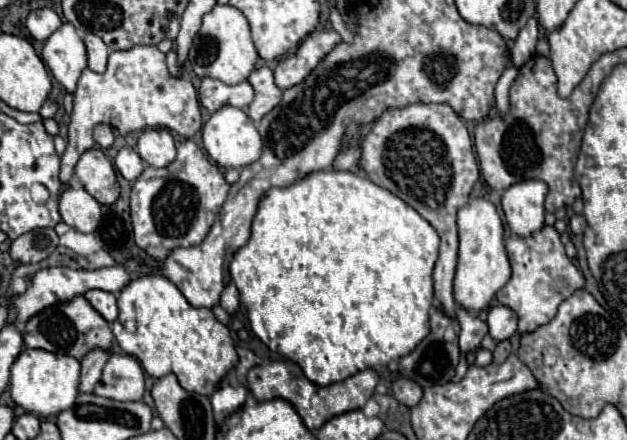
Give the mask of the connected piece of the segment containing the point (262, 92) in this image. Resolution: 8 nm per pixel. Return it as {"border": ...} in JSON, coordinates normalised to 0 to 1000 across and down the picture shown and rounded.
{"border":[[[429,150],[404,159],[394,186],[407,205],[407,227],[394,245],[394,264],[410,282],[426,255],[432,255],[445,236],[445,223],[451,209],[439,195],[435,164]]]}

